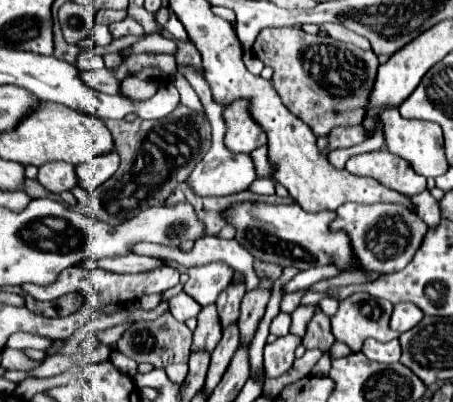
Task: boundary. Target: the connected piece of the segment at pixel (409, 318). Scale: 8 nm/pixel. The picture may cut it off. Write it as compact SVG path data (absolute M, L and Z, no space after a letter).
M400 302L398 306L394 306L392 318L390 318L390 328L396 332L406 332L406 330L414 328L422 318L424 318L424 314L418 306L412 306L410 302Z

